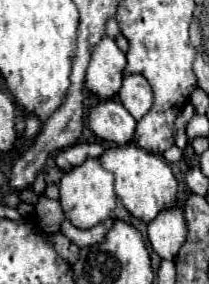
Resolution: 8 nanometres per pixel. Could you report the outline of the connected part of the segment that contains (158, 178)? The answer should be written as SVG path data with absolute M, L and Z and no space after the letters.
M124 144L124 146L106 146L106 150L98 156L98 160L100 164L104 164L108 172L116 176L114 182L116 196L126 206L126 210L136 218L150 222L156 218L160 210L170 208L174 204L178 184L168 162L160 154L146 152L134 144Z

